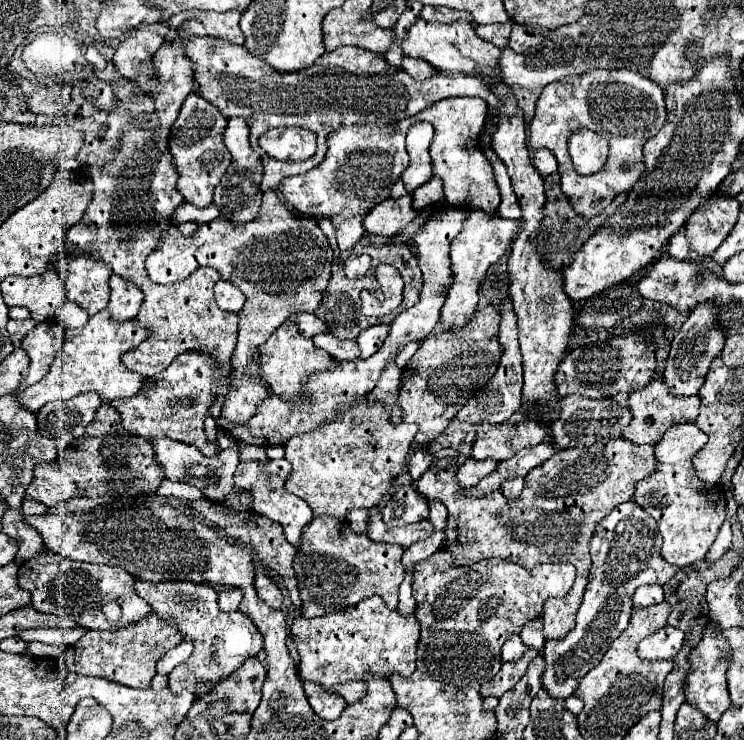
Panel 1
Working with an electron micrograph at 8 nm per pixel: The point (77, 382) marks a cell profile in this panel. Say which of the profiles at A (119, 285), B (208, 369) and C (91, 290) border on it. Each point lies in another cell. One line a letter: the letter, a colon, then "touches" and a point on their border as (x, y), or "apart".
A: touches (115, 320)
B: touches (129, 396)
C: touches (98, 311)

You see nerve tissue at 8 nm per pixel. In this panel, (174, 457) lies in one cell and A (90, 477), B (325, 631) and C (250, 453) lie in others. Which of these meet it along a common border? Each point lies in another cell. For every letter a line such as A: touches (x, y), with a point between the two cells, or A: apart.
A: touches (156, 458)
B: apart
C: touches (237, 452)

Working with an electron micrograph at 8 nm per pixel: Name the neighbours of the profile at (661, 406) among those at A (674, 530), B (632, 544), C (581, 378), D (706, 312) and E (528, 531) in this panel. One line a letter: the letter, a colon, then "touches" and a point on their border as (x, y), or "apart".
A: touches (672, 427)
B: apart
C: touches (645, 386)
D: touches (672, 393)
E: touches (635, 442)

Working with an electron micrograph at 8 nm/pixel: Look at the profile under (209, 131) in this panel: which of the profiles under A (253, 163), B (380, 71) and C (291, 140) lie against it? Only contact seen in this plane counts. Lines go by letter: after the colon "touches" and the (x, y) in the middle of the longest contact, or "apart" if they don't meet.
A: touches (230, 161)
B: touches (212, 104)
C: apart

